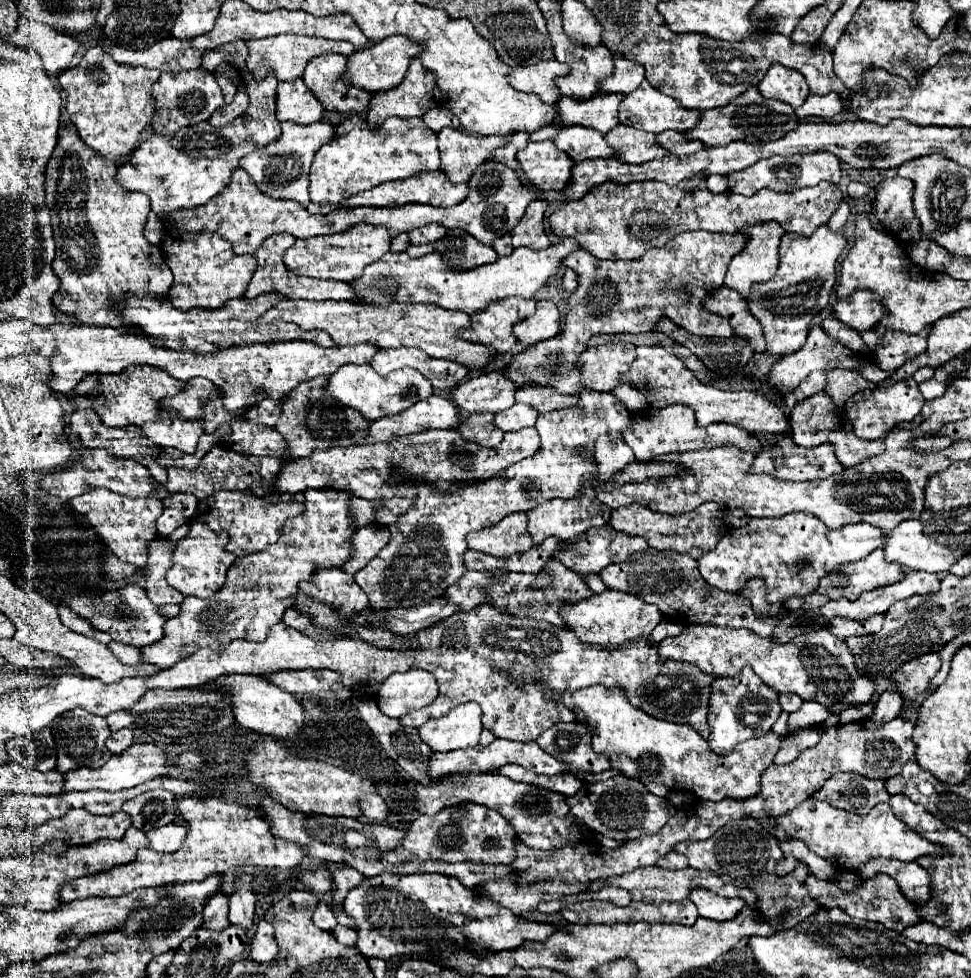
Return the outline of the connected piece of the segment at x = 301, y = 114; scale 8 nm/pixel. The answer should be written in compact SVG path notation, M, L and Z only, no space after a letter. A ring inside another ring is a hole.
M303 79L279 83L275 107L279 121L293 121L299 125L309 125L319 121L325 111L321 103L313 97L313 93L305 87Z

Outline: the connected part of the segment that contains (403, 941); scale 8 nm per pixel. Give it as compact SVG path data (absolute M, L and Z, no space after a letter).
M383 873L365 877L359 887L347 893L341 909L355 921L359 935L357 947L367 959L419 955L437 961L437 955L443 951L457 949L467 949L477 955L499 953L503 949L517 949L525 943L547 939L555 931L551 923L517 917L475 889L467 889L455 877L445 875Z

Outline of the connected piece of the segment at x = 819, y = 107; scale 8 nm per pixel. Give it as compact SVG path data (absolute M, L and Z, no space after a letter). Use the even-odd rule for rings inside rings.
M811 93L805 99L805 105L801 105L801 107L795 109L795 115L799 119L809 117L809 115L817 115L817 117L823 117L823 119L831 119L841 109L843 107L841 107L841 101L837 99L837 93L827 93L827 95L821 95L821 97L817 97L815 93Z

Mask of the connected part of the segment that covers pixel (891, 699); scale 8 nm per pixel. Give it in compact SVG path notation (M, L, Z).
M895 689L893 691L883 691L875 703L875 713L873 713L873 721L875 723L887 723L895 717L899 717L899 711L901 711L901 705L903 705L903 697L901 693L897 693Z

